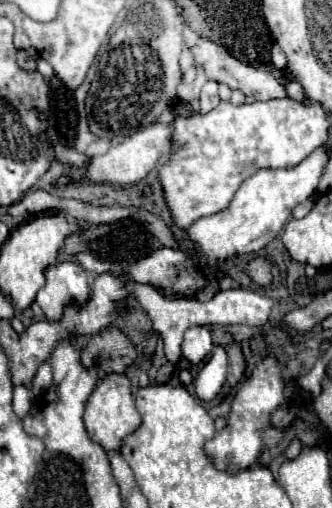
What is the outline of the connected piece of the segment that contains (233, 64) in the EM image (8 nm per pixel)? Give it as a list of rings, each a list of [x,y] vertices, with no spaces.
[[[204,39],[204,45],[192,49],[192,53],[196,61],[202,63],[210,79],[226,83],[230,89],[240,89],[244,95],[260,101],[288,97],[286,87],[272,73],[240,63],[222,45]]]

